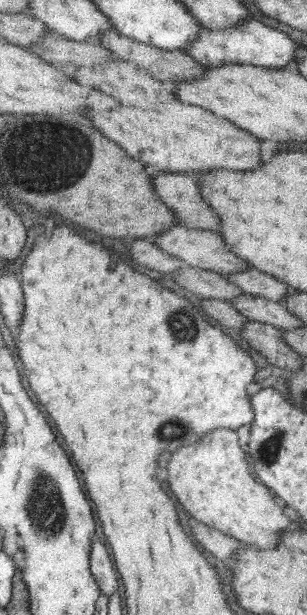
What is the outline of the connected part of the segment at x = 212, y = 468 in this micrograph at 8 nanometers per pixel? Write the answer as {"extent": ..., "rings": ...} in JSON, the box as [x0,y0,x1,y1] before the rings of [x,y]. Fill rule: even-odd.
{"extent":[166,429,291,549],"rings":[[[217,429],[205,435],[201,443],[175,451],[166,470],[169,489],[193,519],[237,538],[242,545],[273,549],[279,545],[279,533],[291,525],[271,491],[251,475],[249,457],[243,455],[235,430]]]}

